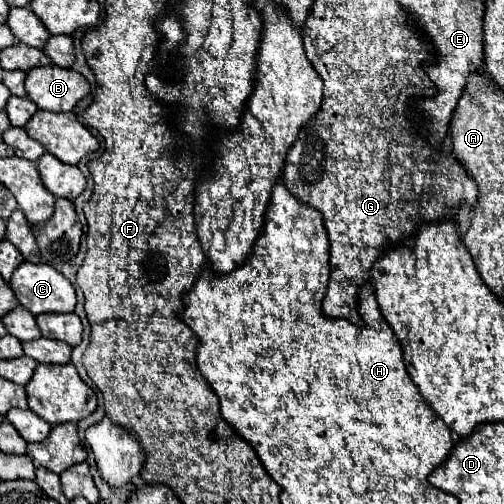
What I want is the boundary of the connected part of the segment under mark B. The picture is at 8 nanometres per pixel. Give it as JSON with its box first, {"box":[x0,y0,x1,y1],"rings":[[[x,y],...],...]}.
{"box":[25,68,89,112],"rings":[[[31,68],[25,78],[25,90],[41,110],[71,112],[75,104],[89,94],[87,80],[71,68]]]}

